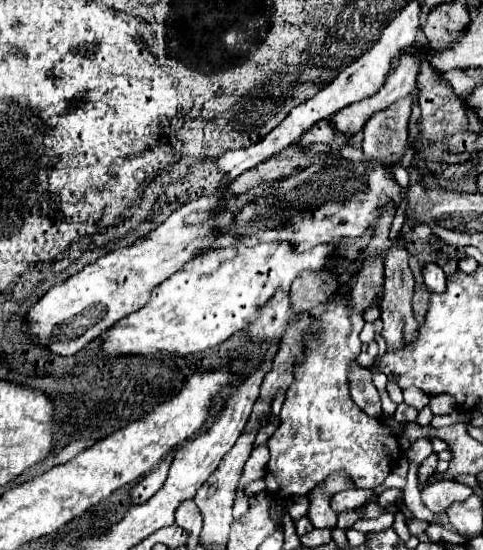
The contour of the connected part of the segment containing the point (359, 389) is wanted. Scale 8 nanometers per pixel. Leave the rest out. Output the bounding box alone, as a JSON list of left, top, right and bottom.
[350,365,382,417]

